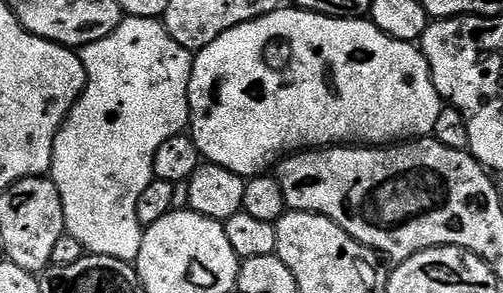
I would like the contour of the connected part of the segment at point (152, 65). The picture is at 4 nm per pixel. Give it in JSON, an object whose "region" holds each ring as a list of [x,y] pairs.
{"region":[[[127,17],[109,37],[101,37],[101,41],[81,48],[78,57],[83,62],[87,84],[59,128],[49,177],[61,197],[66,234],[77,237],[86,254],[117,257],[117,261],[134,264],[145,230],[137,221],[137,201],[141,201],[141,193],[149,189],[155,178],[153,157],[157,157],[157,149],[161,149],[169,137],[184,134],[189,127],[189,77],[193,55],[169,37],[160,20]]]}

